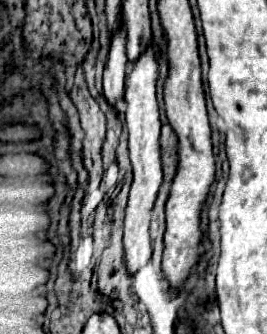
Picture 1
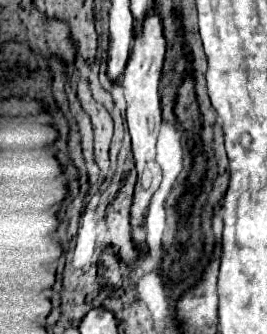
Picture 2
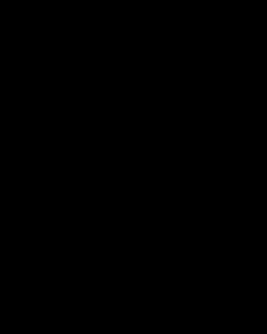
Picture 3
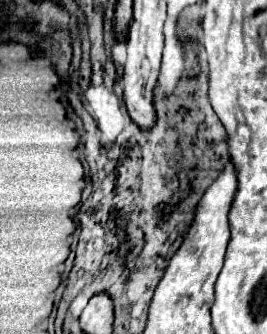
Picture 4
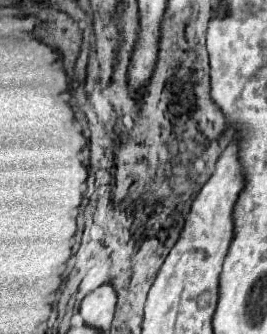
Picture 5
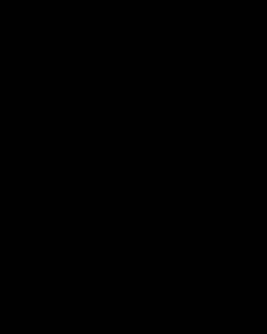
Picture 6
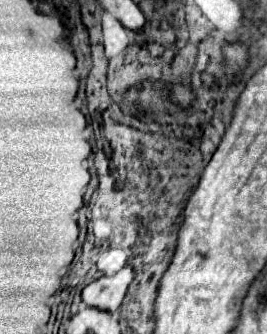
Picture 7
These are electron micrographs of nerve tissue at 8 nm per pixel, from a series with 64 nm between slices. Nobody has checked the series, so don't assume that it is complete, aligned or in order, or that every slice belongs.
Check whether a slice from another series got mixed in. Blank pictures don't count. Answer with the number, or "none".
none

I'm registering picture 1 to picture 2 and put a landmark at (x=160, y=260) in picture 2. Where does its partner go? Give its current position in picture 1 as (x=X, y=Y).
(x=160, y=260)

